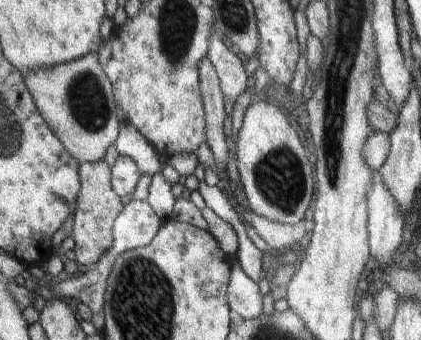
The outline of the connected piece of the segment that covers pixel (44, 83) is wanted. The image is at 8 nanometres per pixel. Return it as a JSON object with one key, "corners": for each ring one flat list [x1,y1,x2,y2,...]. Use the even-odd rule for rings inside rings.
{"corners":[[88,53,68,63,24,71,21,74,42,119,66,151,80,165,102,161,108,147,118,137,120,122,113,85,102,69,97,55]]}

